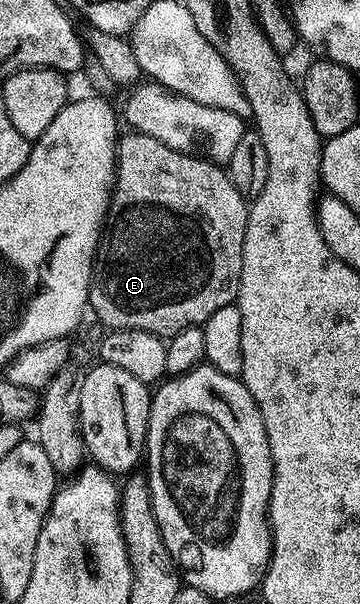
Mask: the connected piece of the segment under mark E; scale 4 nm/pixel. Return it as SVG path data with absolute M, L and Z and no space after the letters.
M125 132L117 144L117 168L113 193L89 285L89 306L105 328L146 330L168 340L183 328L201 326L219 308L237 301L243 272L243 240L247 236L249 206L218 163L194 158L167 148L146 134Z

